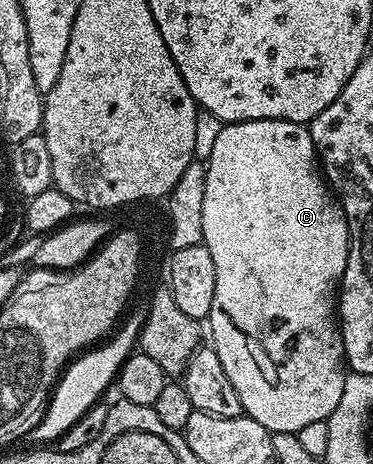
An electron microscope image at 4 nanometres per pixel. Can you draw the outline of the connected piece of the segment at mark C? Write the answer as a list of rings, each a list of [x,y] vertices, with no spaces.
[[[258,119],[257,121],[234,121],[225,123],[222,131],[218,131],[218,139],[214,142],[214,148],[210,151],[204,170],[206,175],[206,196],[202,198],[202,235],[204,236],[204,246],[210,251],[214,259],[214,275],[216,276],[216,286],[214,287],[214,303],[210,307],[210,315],[206,319],[206,325],[212,328],[211,348],[216,350],[218,359],[222,359],[222,368],[226,370],[226,376],[230,378],[230,383],[234,383],[234,391],[238,391],[238,399],[242,399],[242,407],[247,416],[254,418],[262,427],[266,427],[268,432],[274,433],[294,433],[302,431],[310,423],[327,421],[328,416],[338,407],[338,399],[342,399],[342,387],[346,376],[346,362],[344,359],[344,340],[340,338],[340,326],[338,324],[338,290],[340,280],[346,271],[346,259],[348,258],[348,221],[344,217],[344,210],[340,208],[340,202],[334,196],[323,172],[322,166],[316,156],[316,148],[312,142],[312,135],[307,124],[298,121],[283,121],[282,119]]]

